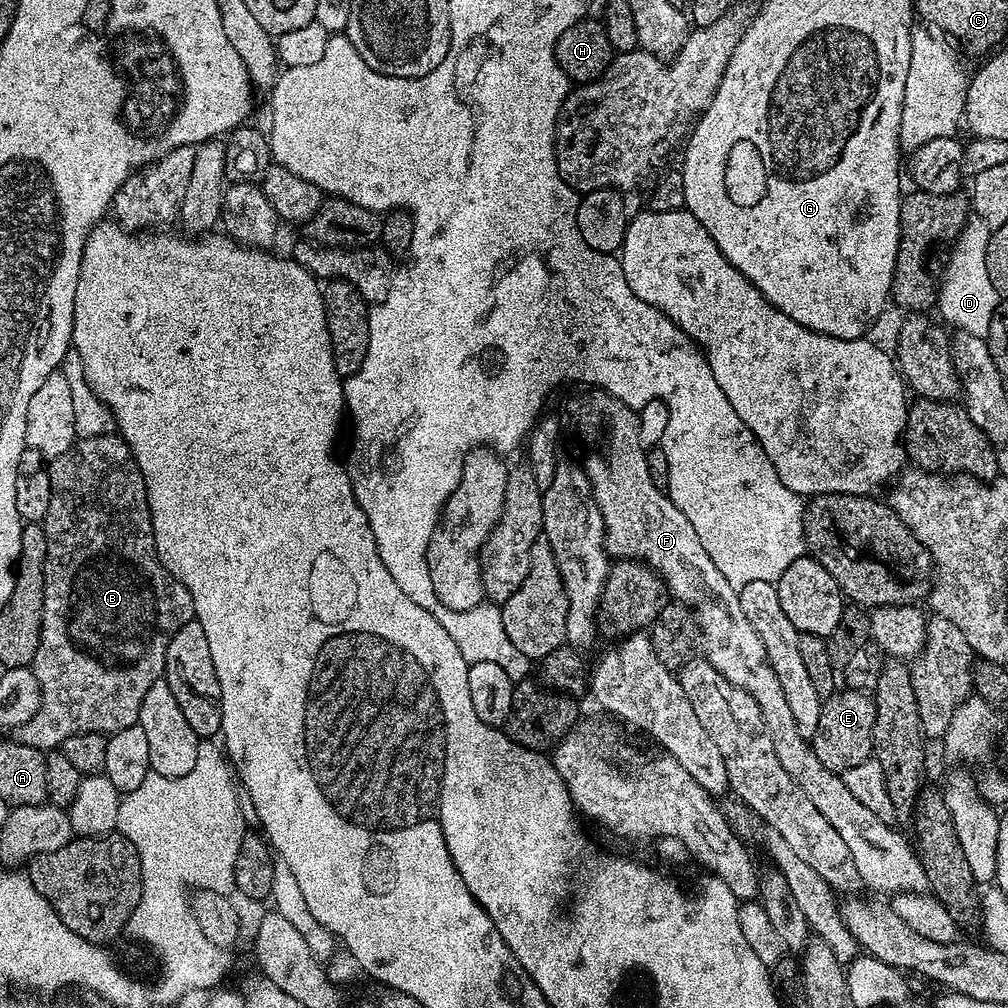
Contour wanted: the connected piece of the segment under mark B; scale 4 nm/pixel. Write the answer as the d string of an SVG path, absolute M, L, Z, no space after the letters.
M107 432L101 436L82 436L66 450L66 454L58 454L48 464L50 474L50 508L43 520L46 534L46 566L44 567L44 605L42 606L42 634L38 642L38 650L30 665L34 678L38 678L38 686L42 694L42 702L38 714L30 718L20 728L15 729L14 738L26 746L34 746L41 750L59 749L70 734L83 732L102 732L111 734L118 730L126 730L126 726L134 726L140 722L142 698L146 698L146 690L154 686L164 675L166 650L170 646L170 638L178 634L178 630L186 622L194 618L190 590L158 558L158 550L154 546L154 526L152 515L148 509L146 486L142 478L142 470L138 470L138 462L134 462L134 454L128 443L119 434Z

